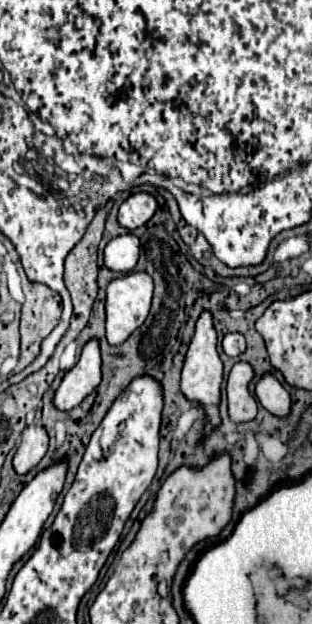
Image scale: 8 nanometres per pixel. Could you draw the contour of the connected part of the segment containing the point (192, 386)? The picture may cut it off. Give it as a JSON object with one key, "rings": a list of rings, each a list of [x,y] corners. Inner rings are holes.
{"rings":[[[202,310],[198,322],[196,322],[196,332],[190,340],[188,346],[188,354],[184,360],[184,368],[182,368],[182,392],[186,398],[196,400],[198,404],[204,406],[208,422],[206,422],[206,430],[214,428],[220,424],[220,416],[218,416],[218,402],[220,402],[220,386],[222,386],[222,360],[218,356],[218,334],[212,322],[212,312],[210,310]]]}

